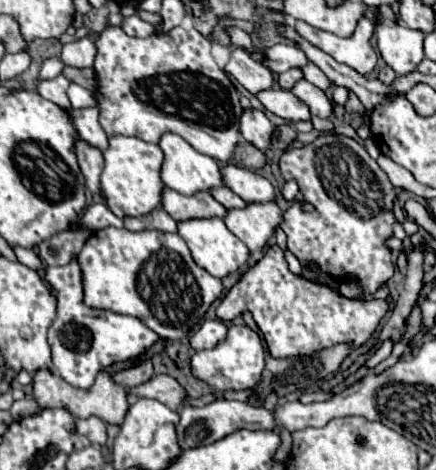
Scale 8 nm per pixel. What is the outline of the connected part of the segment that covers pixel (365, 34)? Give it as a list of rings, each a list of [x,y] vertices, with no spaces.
[[[362,17],[356,25],[356,31],[350,37],[338,37],[330,35],[326,31],[320,31],[312,25],[306,25],[302,21],[294,23],[294,29],[312,45],[332,55],[338,63],[344,63],[358,71],[360,75],[368,75],[376,67],[376,51],[370,43],[374,33],[374,23],[368,17]]]

